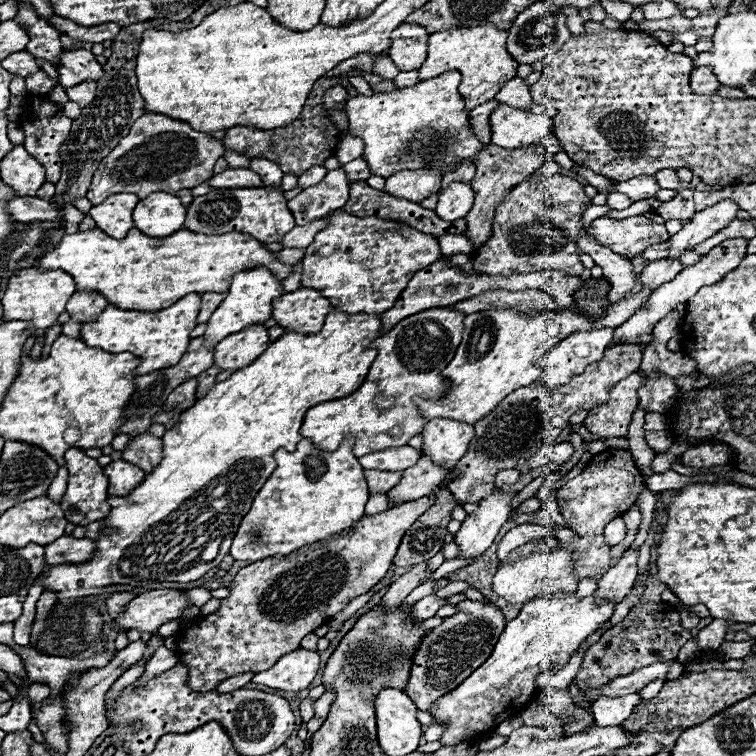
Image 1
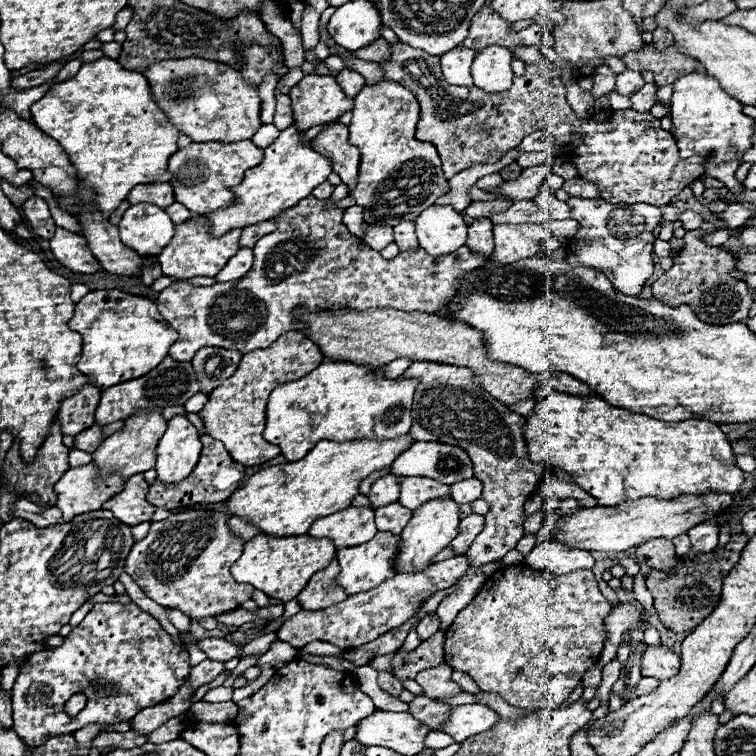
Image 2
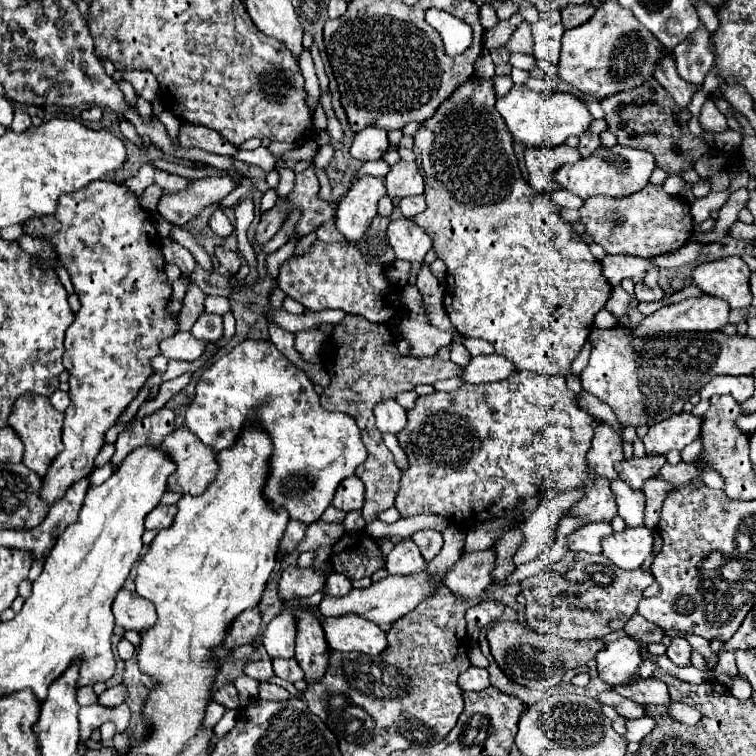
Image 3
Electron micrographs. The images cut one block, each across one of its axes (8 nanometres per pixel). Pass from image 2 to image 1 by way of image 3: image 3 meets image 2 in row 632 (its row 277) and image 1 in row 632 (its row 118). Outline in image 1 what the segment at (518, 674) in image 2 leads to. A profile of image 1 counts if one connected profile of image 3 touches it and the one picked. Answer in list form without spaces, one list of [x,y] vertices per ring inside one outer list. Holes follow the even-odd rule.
[[[462,600],[456,608],[458,610],[454,616],[444,618],[440,626],[436,626],[422,638],[412,658],[404,694],[408,694],[420,710],[430,710],[430,704],[436,698],[444,696],[444,692],[450,692],[452,688],[462,684],[462,680],[466,680],[480,664],[484,664],[484,660],[488,660],[488,656],[492,654],[500,634],[504,632],[504,614],[490,600]]]

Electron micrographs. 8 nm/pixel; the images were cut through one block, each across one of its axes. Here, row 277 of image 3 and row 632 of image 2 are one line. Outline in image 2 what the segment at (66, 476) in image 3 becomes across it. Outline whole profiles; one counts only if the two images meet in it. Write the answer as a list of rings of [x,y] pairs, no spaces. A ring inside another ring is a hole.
[[[118,602],[94,604],[94,608],[86,614],[86,618],[64,638],[62,646],[56,648],[48,646],[42,652],[34,652],[22,666],[12,688],[14,730],[28,746],[40,746],[52,736],[72,734],[88,724],[118,724],[124,720],[132,720],[142,708],[156,706],[174,696],[188,674],[190,674],[188,650],[180,650],[178,646],[174,646],[174,642],[162,630],[160,622],[154,616],[140,610],[136,604],[118,604]],[[94,680],[104,680],[104,684],[114,692],[110,696],[98,694],[96,686],[90,684]],[[76,692],[84,692],[88,696],[88,702],[78,716],[70,718],[64,712],[64,704]]]

